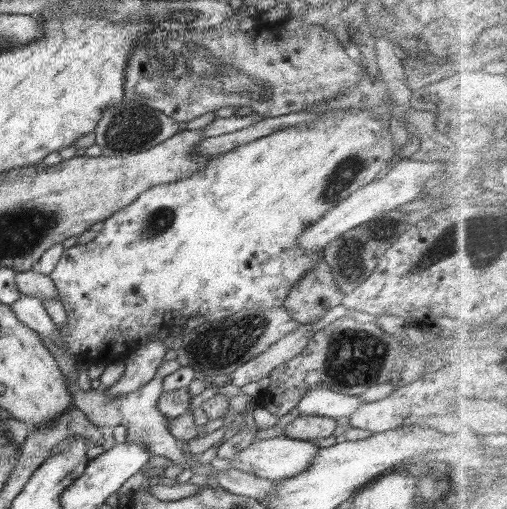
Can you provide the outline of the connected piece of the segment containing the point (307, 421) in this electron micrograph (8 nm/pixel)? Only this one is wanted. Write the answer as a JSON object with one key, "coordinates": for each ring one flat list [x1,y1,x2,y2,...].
{"coordinates":[[299,416,293,423,287,425,286,437,312,442,315,439,330,437,335,431,337,421,331,417]]}

